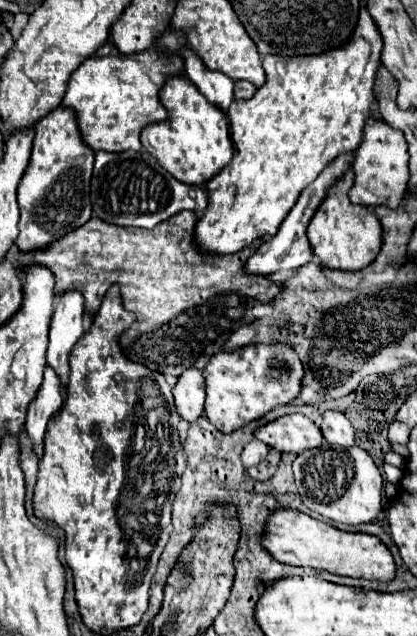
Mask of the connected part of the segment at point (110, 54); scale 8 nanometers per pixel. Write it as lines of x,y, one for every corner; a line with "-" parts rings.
111,43
101,45
91,57
87,57
69,77
67,91
63,97
63,107
71,109
77,117
77,125
83,137
83,143
93,151
107,151
107,153
119,153
119,151
139,151
139,133
145,125
151,121
163,121
167,111
159,103
159,89
167,81
167,77
177,75
183,71
183,57
179,55
163,55
155,47
135,53
135,55
121,55

